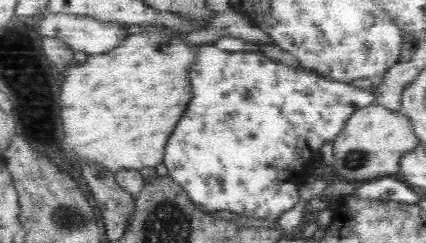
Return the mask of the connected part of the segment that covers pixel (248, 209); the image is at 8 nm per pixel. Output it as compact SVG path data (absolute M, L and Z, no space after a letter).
M203 44L200 47L200 60L196 64L192 63L192 104L188 103L187 110L184 111L184 120L180 124L176 123L176 128L169 138L167 147L164 150L163 163L168 169L168 176L172 181L180 185L184 192L191 197L192 202L202 205L206 211L218 212L227 211L236 213L238 216L248 216L254 219L278 219L286 211L292 210L301 202L300 186L305 179L311 179L315 164L321 161L320 149L326 142L334 143L336 136L340 136L341 129L348 122L348 118L356 112L358 108L366 108L370 104L376 103L376 95L372 94L369 87L350 86L350 83L338 82L324 78L320 73L304 68L302 65L294 67L291 63L274 61L269 59L260 51L238 51L228 52L220 50L214 44Z

